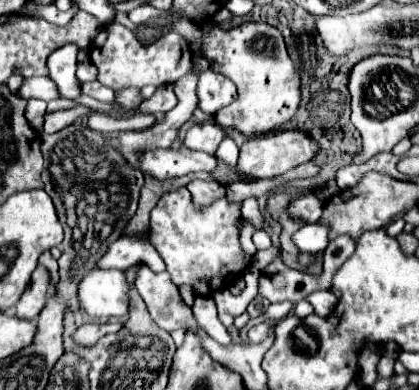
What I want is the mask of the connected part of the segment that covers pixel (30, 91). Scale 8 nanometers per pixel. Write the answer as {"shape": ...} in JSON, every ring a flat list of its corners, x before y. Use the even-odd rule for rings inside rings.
{"shape":[[29,77,29,79,25,79,23,85,19,87,17,95,21,95,23,99,43,99,43,101,51,101,51,99,61,97,57,93,57,87,47,77]]}

